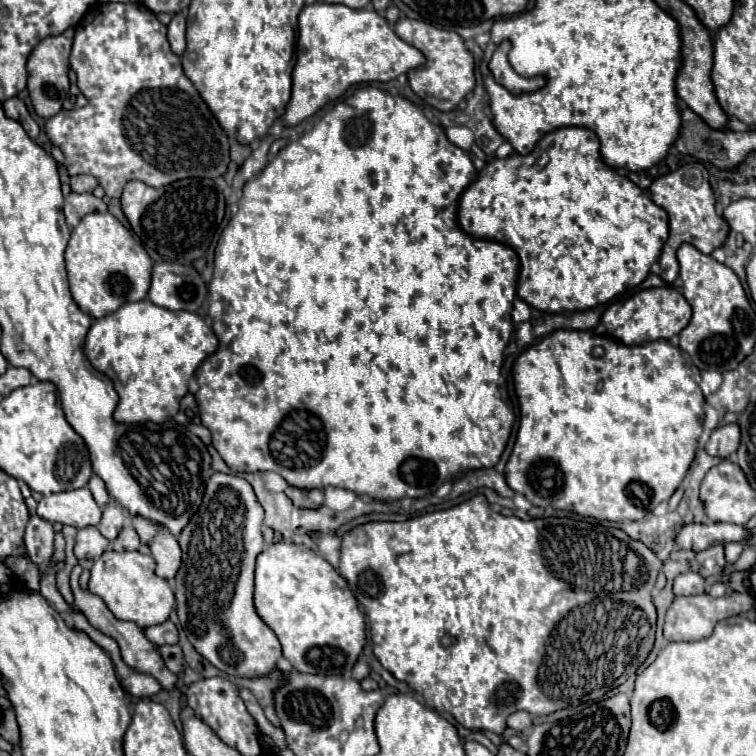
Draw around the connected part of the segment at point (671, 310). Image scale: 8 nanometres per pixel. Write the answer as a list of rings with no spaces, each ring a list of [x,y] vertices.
[[[661,286],[661,288],[649,288],[639,290],[627,300],[613,302],[601,316],[601,322],[605,324],[607,332],[621,340],[623,344],[639,344],[649,340],[669,340],[671,336],[679,334],[687,322],[691,320],[691,306],[683,298],[683,294],[673,286]]]

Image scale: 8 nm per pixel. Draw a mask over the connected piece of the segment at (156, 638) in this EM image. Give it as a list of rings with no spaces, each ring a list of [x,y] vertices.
[[[167,620],[163,624],[157,624],[157,626],[149,626],[143,632],[157,646],[161,646],[161,644],[177,644],[177,628],[175,628],[175,624],[171,620]]]

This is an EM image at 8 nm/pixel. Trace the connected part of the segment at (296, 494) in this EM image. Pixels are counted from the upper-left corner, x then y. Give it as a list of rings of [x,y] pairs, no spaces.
[[[287,486],[285,494],[291,498],[293,504],[297,504],[297,508],[319,508],[325,500],[323,490],[299,490],[299,488]]]

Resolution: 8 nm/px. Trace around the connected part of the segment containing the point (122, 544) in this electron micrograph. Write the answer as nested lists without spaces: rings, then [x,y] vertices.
[[[125,524],[125,528],[119,532],[119,536],[113,540],[113,550],[123,552],[123,550],[139,550],[141,542],[137,532],[133,530],[131,524]]]

